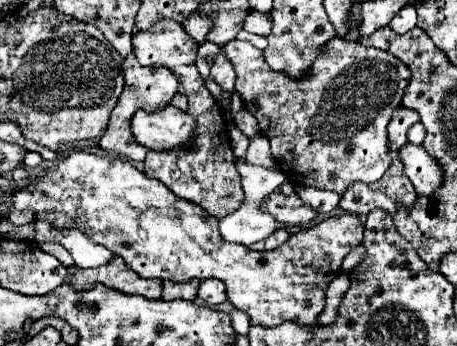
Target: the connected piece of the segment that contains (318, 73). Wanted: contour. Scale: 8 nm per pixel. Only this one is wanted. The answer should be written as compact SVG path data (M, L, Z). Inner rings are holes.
M335 36L329 44L321 46L309 72L305 72L301 80L293 80L291 76L285 76L285 72L273 72L269 64L265 64L263 52L249 42L231 40L223 50L237 72L235 90L241 94L245 108L259 120L259 130L269 138L271 152L291 184L297 182L297 186L305 184L343 194L355 182L373 184L383 178L391 166L387 154L387 124L391 112L401 106L403 90L411 78L411 72L399 58Z

